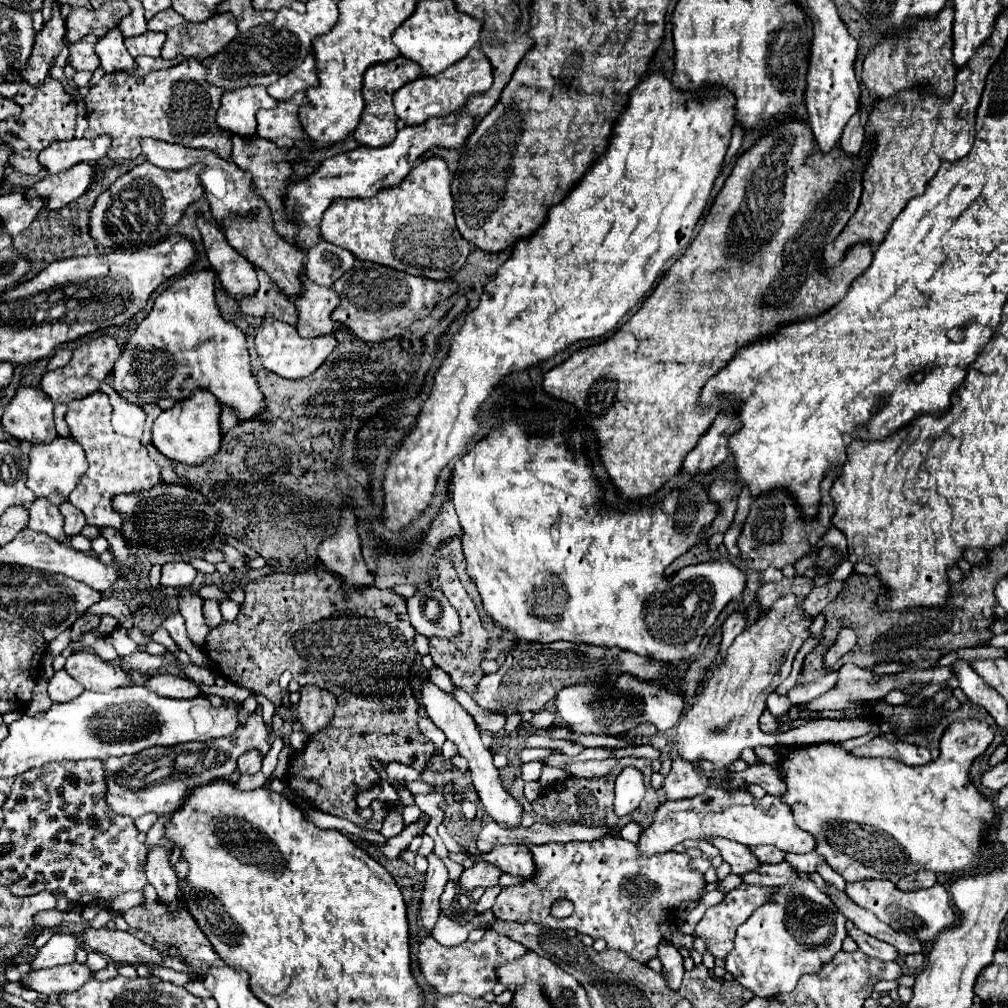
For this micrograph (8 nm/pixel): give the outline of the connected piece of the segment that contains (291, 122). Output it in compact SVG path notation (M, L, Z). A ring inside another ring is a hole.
M297 92L287 102L279 102L273 110L257 112L257 136L273 140L277 146L293 148L295 140L301 140L303 130L297 118L297 108L305 102L305 94Z

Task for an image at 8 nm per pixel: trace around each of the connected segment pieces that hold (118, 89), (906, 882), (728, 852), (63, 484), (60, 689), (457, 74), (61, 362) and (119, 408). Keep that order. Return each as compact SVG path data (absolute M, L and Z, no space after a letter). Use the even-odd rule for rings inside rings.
M185 58L181 64L171 66L167 70L157 70L145 74L141 78L129 76L125 72L105 74L97 86L93 86L85 98L87 104L87 120L89 128L85 130L87 138L95 138L101 134L111 136L111 148L107 152L109 158L137 158L141 154L139 138L155 138L181 146L203 146L219 154L223 160L231 158L231 136L225 136L221 128L217 128L215 114L219 108L221 88L213 88L209 80L205 80L205 64L195 58ZM191 80L197 84L193 94L187 94L183 84Z
M917 872L911 876L905 876L903 880L897 882L897 888L903 892L915 892L921 888L931 888L935 884L935 874L933 872Z
M713 838L711 844L715 848L719 848L721 858L731 866L731 872L735 872L735 874L751 872L753 868L757 868L757 864L761 864L757 860L757 856L753 856L753 852L749 848L745 848L743 844L737 844L731 840L717 840L717 838Z
M57 436L49 444L33 444L29 452L29 470L27 470L27 486L35 492L35 496L47 498L51 504L59 506L73 492L77 478L87 470L87 460L81 444L73 440L73 436Z
M55 672L49 682L49 698L51 702L69 702L83 692L83 686L71 678L67 672Z
M473 48L465 58L453 64L453 68L447 68L437 76L419 76L417 80L405 84L405 88L399 88L393 96L393 104L399 120L403 120L407 126L417 126L429 120L431 116L441 118L461 110L471 94L487 92L491 84L493 84L493 70L489 68L489 58L485 58L481 50Z
M61 348L61 350L57 350L57 354L49 360L47 370L53 370L53 368L59 368L59 366L65 366L65 364L69 364L69 360L71 360L71 350Z
M107 392L107 394L111 396L111 404L113 404L113 430L123 436L141 438L143 424L147 418L143 408L137 404L125 402L123 398L119 398L113 392Z

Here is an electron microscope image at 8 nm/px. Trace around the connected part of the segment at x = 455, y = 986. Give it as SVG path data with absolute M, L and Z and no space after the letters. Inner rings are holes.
M487 930L479 942L463 942L455 948L445 948L435 938L427 936L419 946L419 968L427 978L427 984L437 988L441 994L467 994L473 998L481 998L497 984L495 968L509 960L521 958L525 952L527 948L521 942L515 942L495 930Z

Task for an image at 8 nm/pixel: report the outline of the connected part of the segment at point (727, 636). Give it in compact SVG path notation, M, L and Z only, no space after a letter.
M733 612L721 626L721 646L719 646L719 654L721 654L721 660L725 660L725 650L729 648L729 644L733 644L735 636L739 636L743 630L745 630L745 624L747 624L747 618L745 618L745 612Z

